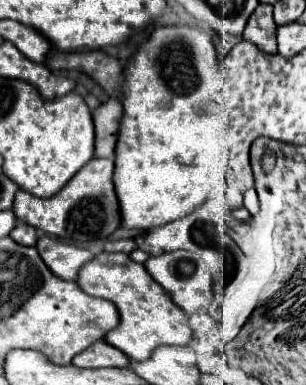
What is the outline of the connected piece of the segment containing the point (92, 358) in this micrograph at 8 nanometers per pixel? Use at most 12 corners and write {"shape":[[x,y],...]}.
{"shape":[[105,341],[73,357],[85,369],[129,367],[129,357]]}

